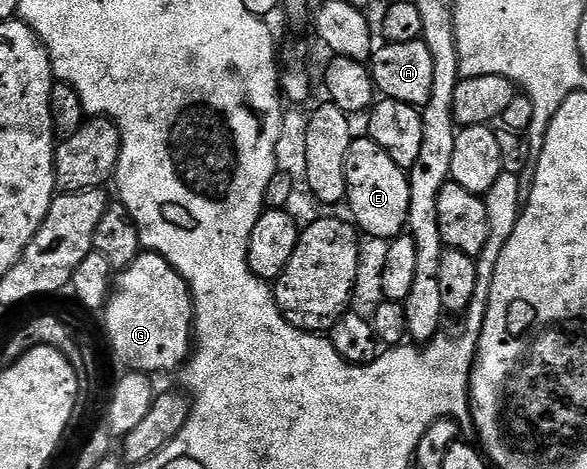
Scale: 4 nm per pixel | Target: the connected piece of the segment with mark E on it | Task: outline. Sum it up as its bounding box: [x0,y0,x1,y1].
[345,138,409,242]

